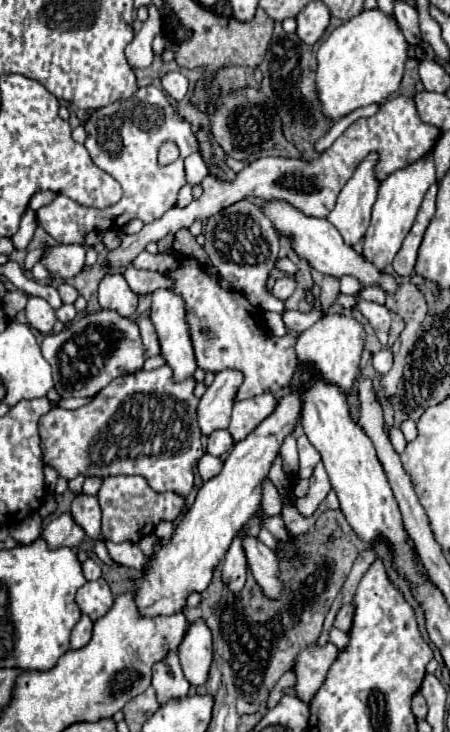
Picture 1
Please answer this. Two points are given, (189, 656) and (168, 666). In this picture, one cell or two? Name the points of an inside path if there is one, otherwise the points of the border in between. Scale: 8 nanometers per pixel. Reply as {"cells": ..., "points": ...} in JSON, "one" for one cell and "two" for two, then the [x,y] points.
{"cells":"two","points":[[177,649],[177,651],[179,652],[179,661],[182,665],[182,670],[184,671],[185,677],[188,679],[188,682],[192,686]]}

